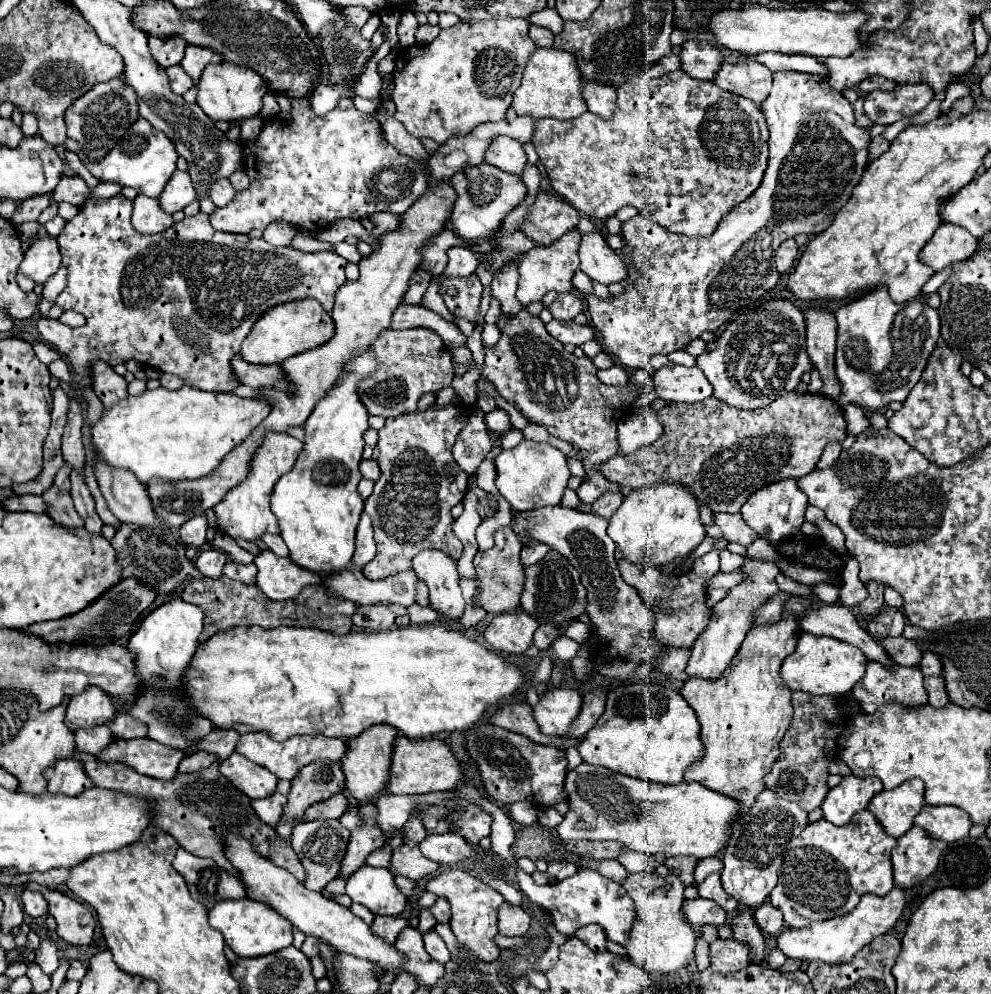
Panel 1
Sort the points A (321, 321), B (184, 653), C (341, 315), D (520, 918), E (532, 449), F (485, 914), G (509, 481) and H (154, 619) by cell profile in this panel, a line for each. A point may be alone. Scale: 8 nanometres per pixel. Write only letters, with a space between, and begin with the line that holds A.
A
B H
C
D
E G
F

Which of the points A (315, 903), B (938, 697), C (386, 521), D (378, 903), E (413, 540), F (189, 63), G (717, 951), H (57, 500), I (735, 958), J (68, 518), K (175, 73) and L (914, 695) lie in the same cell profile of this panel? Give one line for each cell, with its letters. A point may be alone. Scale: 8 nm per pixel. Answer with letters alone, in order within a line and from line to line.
A
B
C E
D
F
G I
H J
K
L

